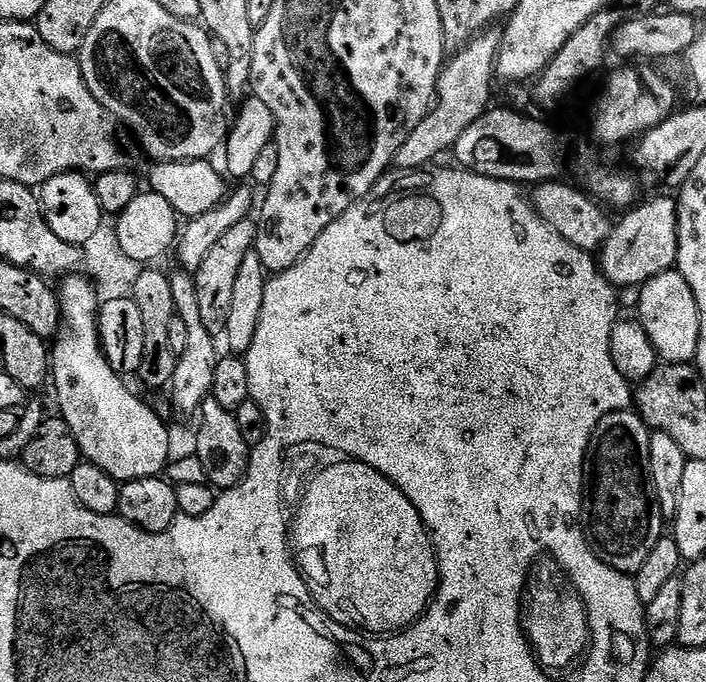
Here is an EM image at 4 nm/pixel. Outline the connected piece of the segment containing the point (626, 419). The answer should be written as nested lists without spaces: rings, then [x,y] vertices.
[[[625,410],[606,414],[602,422],[592,431],[588,439],[588,450],[584,453],[584,507],[582,523],[588,547],[602,562],[614,570],[635,574],[646,562],[650,550],[658,546],[660,537],[666,532],[666,517],[660,509],[658,494],[650,474],[650,438],[652,432],[635,411]]]

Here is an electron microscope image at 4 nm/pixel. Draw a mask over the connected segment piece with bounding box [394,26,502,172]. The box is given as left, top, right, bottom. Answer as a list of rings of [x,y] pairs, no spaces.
[[[489,26],[480,35],[473,37],[456,56],[447,61],[440,70],[436,83],[436,98],[428,109],[426,118],[414,126],[410,138],[402,142],[402,150],[398,150],[394,164],[399,171],[418,170],[435,165],[443,152],[451,153],[455,149],[458,138],[482,114],[487,112],[492,100],[492,80],[496,76],[496,55],[500,53],[501,29]]]

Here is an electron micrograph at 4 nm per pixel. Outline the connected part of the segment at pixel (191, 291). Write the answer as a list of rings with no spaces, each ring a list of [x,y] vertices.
[[[184,270],[177,273],[172,276],[170,291],[174,293],[176,316],[182,318],[182,323],[186,326],[186,350],[182,350],[182,354],[176,358],[174,378],[170,385],[170,393],[172,392],[170,403],[177,413],[181,412],[182,415],[188,416],[191,412],[193,415],[199,410],[205,400],[212,395],[214,366],[218,359],[218,351],[216,352],[218,340],[210,334],[210,330],[206,330],[206,326],[202,323],[195,279]]]

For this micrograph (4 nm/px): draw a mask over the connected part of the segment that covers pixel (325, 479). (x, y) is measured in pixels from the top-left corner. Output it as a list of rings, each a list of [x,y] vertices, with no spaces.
[[[344,464],[344,468],[332,468],[332,472],[317,471],[308,484],[304,497],[300,500],[300,509],[296,512],[296,521],[290,524],[290,547],[294,553],[297,568],[301,576],[308,583],[310,594],[316,600],[316,607],[322,609],[334,622],[353,630],[373,628],[376,634],[396,634],[411,627],[423,617],[428,605],[437,599],[439,587],[439,561],[435,548],[432,547],[432,537],[428,535],[428,528],[422,522],[418,510],[402,494],[398,486],[384,484],[380,480],[380,472],[368,472],[368,468],[360,468],[360,464]]]

